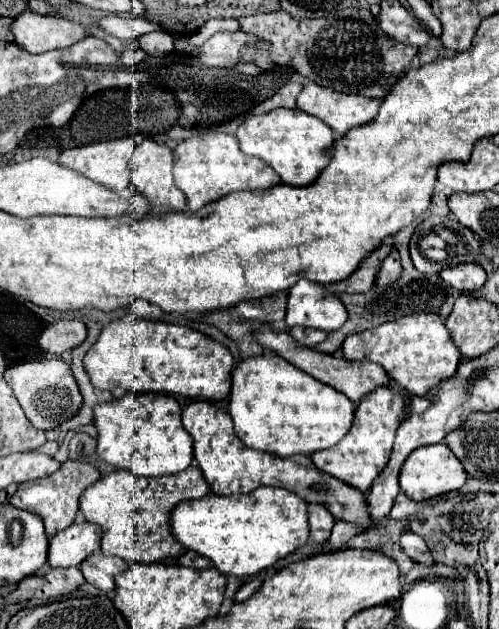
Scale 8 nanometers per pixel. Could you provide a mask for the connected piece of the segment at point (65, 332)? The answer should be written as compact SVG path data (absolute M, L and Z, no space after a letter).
M58 320L40 336L40 348L52 354L62 354L86 340L86 326L80 320Z

